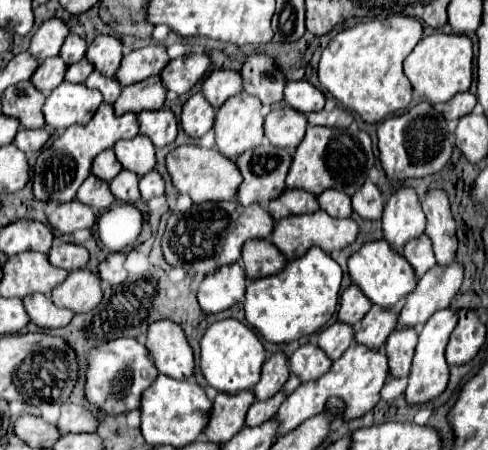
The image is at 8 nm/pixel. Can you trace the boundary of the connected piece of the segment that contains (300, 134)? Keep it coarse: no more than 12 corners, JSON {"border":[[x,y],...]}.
{"border":[[290,106],[270,110],[266,138],[294,150],[308,120]]}

